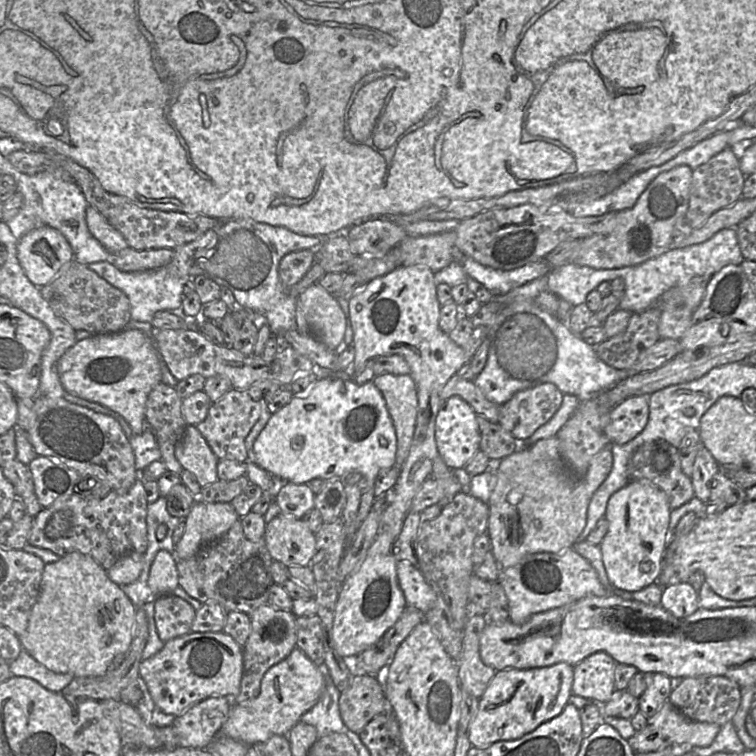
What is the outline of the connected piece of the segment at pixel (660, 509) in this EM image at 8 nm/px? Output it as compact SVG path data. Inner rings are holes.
M631 480L608 500L608 530L599 545L604 567L613 588L636 592L658 582L670 539L671 508L666 494L646 481Z

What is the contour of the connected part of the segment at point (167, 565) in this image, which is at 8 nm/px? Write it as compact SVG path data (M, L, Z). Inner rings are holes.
M166 550L157 552L149 572L148 586L153 596L173 594L179 587L176 559Z

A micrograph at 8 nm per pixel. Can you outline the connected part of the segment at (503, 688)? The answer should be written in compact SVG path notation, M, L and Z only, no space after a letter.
M557 663L551 666L527 669L504 669L496 671L480 697L478 710L469 724L468 739L473 747L486 749L501 740L516 740L530 733L542 723L559 715L569 703L574 678L573 666Z

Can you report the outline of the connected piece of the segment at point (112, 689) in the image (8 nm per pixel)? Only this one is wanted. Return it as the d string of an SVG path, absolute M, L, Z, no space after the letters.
M142 607L135 612L135 627L124 661L113 671L97 677L76 677L61 692L72 698L89 698L98 701L119 701L121 692L133 681L141 679L139 666L148 638L148 620Z

